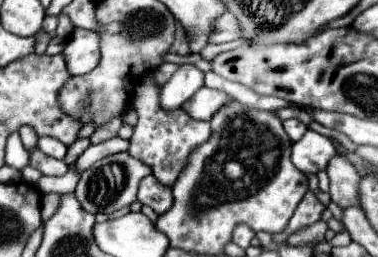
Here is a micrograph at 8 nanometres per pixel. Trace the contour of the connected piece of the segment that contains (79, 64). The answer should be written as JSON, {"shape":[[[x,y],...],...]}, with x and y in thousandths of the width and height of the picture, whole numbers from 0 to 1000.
{"shape":[[[201,105],[185,128],[164,214],[175,230],[175,268],[185,276],[185,292],[228,292],[228,284],[238,284],[265,237],[259,128]]]}

